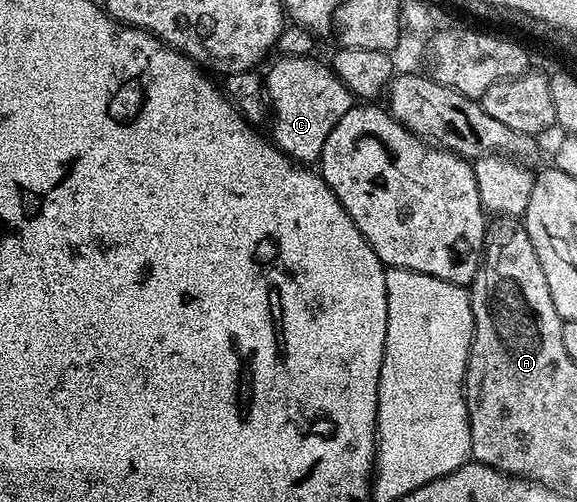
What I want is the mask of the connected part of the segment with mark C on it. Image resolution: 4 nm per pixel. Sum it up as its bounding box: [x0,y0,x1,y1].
[265,56,353,163]

